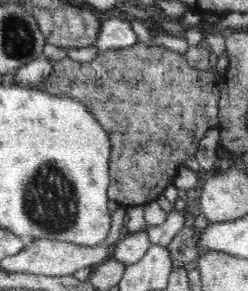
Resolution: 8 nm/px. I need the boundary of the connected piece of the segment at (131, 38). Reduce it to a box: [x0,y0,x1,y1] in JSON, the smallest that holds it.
[94,20,137,52]

